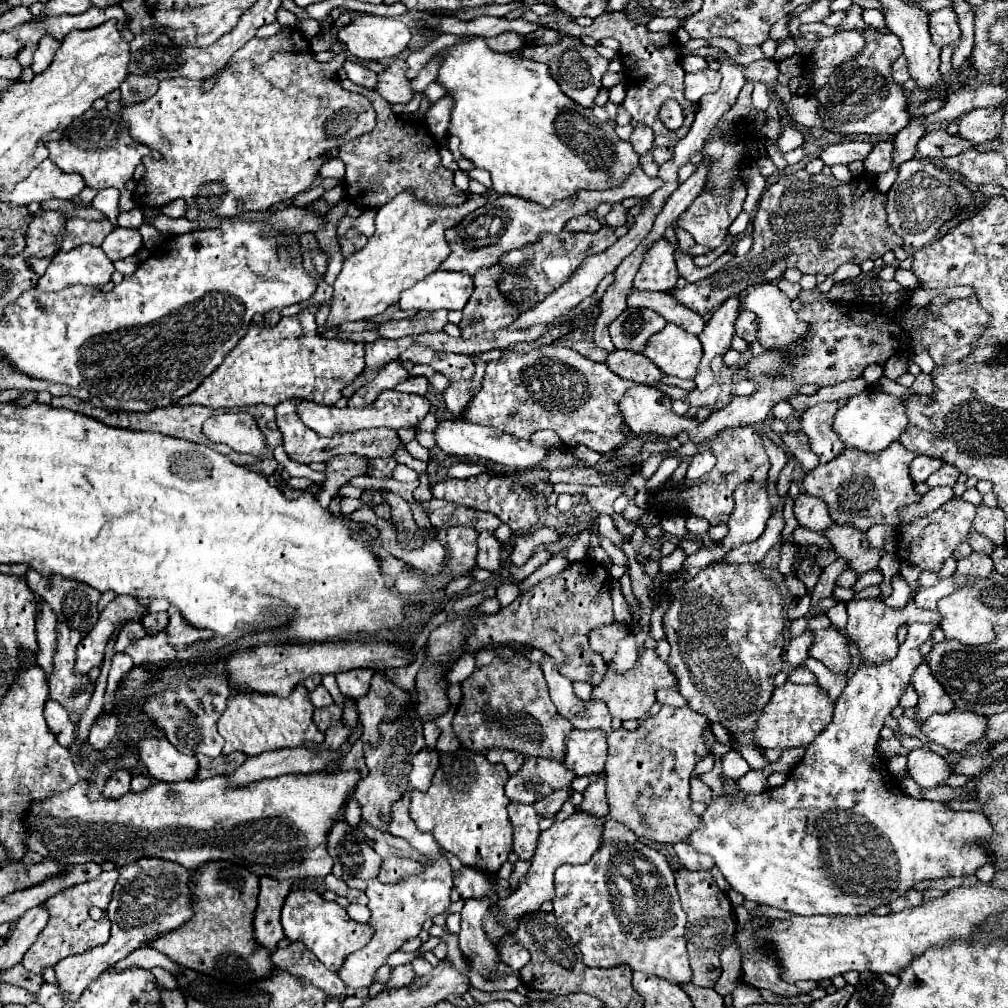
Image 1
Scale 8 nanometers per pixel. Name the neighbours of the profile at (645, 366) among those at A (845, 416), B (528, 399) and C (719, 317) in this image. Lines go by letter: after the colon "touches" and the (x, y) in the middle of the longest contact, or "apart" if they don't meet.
A: apart
B: touches (619, 375)
C: apart

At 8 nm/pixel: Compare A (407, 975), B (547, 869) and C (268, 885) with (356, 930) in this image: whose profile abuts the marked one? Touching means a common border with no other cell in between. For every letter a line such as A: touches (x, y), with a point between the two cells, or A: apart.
A: apart
B: apart
C: touches (280, 913)

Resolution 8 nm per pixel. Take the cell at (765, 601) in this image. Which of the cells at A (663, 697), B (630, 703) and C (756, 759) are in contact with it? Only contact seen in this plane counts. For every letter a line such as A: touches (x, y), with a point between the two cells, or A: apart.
A: touches (681, 695)
B: touches (672, 672)
C: touches (743, 744)

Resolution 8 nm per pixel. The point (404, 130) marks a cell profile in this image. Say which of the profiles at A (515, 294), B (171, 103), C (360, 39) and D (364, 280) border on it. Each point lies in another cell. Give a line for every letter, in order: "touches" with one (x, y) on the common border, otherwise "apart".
A: apart
B: touches (372, 108)
C: apart
D: touches (423, 199)

